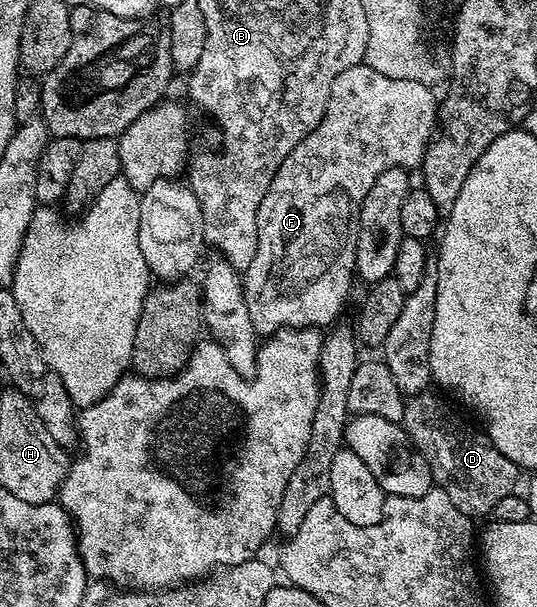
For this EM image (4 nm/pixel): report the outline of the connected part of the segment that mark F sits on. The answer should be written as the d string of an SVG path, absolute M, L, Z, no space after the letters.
M366 62L353 66L337 78L333 78L331 93L327 99L327 112L321 118L321 122L285 158L280 169L275 172L273 182L269 182L269 190L261 202L256 218L257 248L252 262L246 271L242 273L242 283L244 292L244 302L248 306L249 318L255 327L256 333L274 334L281 328L319 328L327 324L331 326L340 319L339 311L343 308L343 303L347 300L347 295L351 292L351 279L356 279L355 271L355 247L357 246L357 234L359 233L359 218L357 213L360 210L361 194L368 193L373 189L373 184L377 182L381 173L391 168L401 168L404 170L418 169L422 165L427 148L430 146L433 137L437 132L437 96L430 87L419 82L409 82L405 78L389 78L385 74L377 74Z

